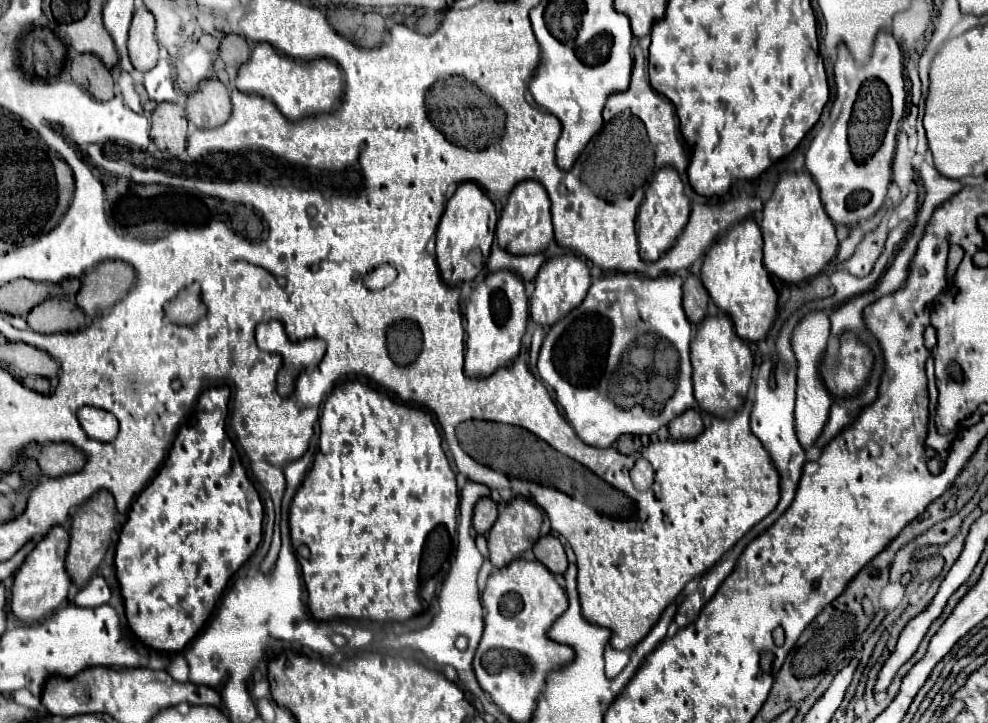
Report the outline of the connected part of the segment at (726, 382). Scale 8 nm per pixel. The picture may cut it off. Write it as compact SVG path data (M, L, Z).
M726 315L706 317L696 331L696 337L690 347L692 357L692 381L694 397L702 411L712 413L714 417L728 417L744 405L748 389L752 385L752 353L746 341L742 341L732 327L732 321Z

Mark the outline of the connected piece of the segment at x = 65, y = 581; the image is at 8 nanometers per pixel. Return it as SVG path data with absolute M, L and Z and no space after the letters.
M52 527L48 535L30 551L18 573L14 575L12 597L10 597L10 613L14 619L32 625L46 617L50 617L64 601L70 589L70 579L64 567L66 551L68 551L68 531L64 527Z

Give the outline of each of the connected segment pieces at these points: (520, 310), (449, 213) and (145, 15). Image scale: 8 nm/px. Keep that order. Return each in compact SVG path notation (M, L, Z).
M512 271L488 273L474 289L466 309L466 361L468 377L488 377L498 367L508 367L520 353L520 341L528 323L528 299L520 277Z
M462 183L448 201L436 231L436 265L448 287L472 281L486 265L496 229L496 209L488 195L474 183Z
M138 7L132 17L128 51L136 71L144 73L158 63L158 41L154 35L154 15L146 7Z

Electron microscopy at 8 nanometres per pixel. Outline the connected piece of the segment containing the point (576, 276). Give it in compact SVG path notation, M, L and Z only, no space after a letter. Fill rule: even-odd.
M560 255L548 259L542 269L536 275L534 281L534 293L530 297L530 315L540 325L554 325L558 319L562 319L566 313L570 313L578 303L586 297L586 291L590 287L590 267L584 259L578 255Z

